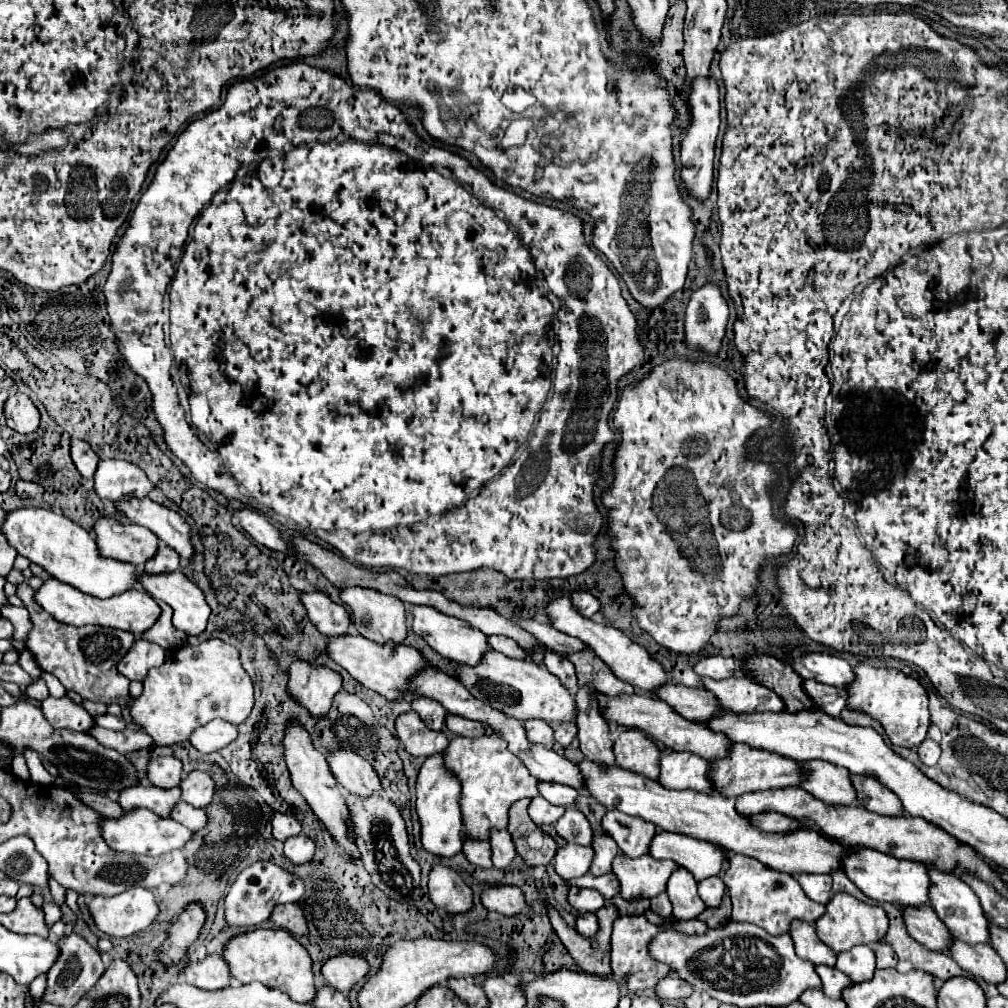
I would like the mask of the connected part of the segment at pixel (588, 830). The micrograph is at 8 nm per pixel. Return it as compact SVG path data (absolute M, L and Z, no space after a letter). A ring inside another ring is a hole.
M574 805L566 807L566 813L562 815L562 819L558 819L556 833L568 843L576 843L576 845L590 845L592 839L592 827L588 819Z

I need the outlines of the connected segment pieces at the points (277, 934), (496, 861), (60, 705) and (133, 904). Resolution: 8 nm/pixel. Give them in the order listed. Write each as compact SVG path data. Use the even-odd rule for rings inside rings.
M256 929L230 939L226 945L224 959L230 965L232 977L238 979L240 983L260 981L266 987L286 991L290 999L298 1003L312 1003L316 995L312 959L308 951L290 933L282 929Z
M492 829L490 831L490 847L492 847L492 865L496 869L500 867L508 867L512 863L512 859L516 857L516 851L514 851L514 843L512 843L512 837L506 829L498 831L498 829Z
M46 697L40 705L44 717L48 719L48 723L52 727L64 727L64 729L72 729L72 731L86 731L94 725L94 719L90 717L90 713L74 703L70 697L60 697L60 699L54 699L54 697Z
M136 887L114 897L94 895L88 901L88 911L98 931L110 937L132 937L154 921L158 905L150 891Z

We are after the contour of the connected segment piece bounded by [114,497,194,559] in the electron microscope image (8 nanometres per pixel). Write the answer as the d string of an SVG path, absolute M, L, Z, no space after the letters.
M130 497L114 501L114 507L126 521L148 527L160 541L174 547L180 557L192 557L194 551L190 545L190 527L176 511L166 509L150 497Z

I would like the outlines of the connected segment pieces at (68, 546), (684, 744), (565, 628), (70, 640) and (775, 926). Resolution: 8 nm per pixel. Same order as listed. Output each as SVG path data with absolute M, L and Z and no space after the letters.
M20 507L6 513L2 533L8 545L14 547L18 555L40 565L54 579L68 583L78 591L94 595L98 599L108 599L112 595L124 593L126 589L132 589L138 579L138 571L132 565L118 563L116 559L102 559L98 555L94 537L62 513L40 507Z
M596 693L596 699L600 705L600 713L608 723L618 723L628 729L638 729L638 731L662 741L672 751L694 751L696 755L704 757L706 761L714 761L722 755L726 755L726 749L730 747L730 741L722 733L714 733L708 727L704 727L702 723L682 719L678 713L670 711L670 707L666 703L662 703L660 699L648 699L646 695L610 697L604 693Z
M576 591L572 593L572 601L570 597L560 597L560 599L554 599L546 605L546 615L550 617L552 621L552 627L558 629L560 633L566 633L570 637L576 637L580 639L586 647L590 647L620 679L624 679L626 683L632 683L634 687L640 687L644 691L654 691L654 687L660 687L662 683L666 683L666 673L662 669L660 663L656 663L648 651L644 647L640 647L638 643L630 641L622 631L618 631L616 627L612 625L602 625L602 623L594 623L592 617L596 611L600 609L600 601L592 595L592 593L586 593L586 591Z
M20 583L16 587L16 595L22 599L24 607L30 611L32 629L28 631L26 649L34 655L42 671L56 675L66 689L76 691L82 699L98 701L104 705L128 703L130 681L118 673L116 665L120 657L124 657L128 649L132 647L132 643L136 641L134 635L130 635L130 631L114 631L108 627L94 627L94 625L66 627L64 623L50 619L50 615L46 615L46 611L42 611L38 603L34 603L34 589L28 583Z
M730 855L724 883L732 899L732 919L754 923L770 935L788 933L794 919L814 923L824 915L824 905L808 899L792 875L770 871L770 867L762 867L760 863L754 863L754 859L746 859L746 855Z

